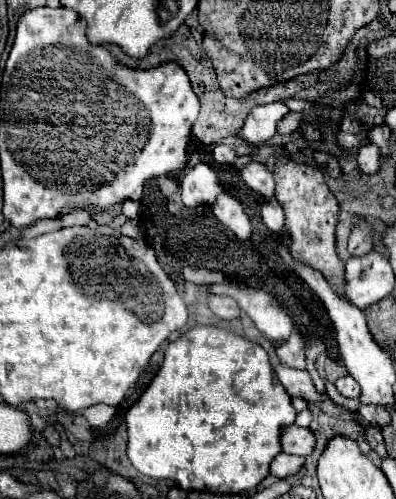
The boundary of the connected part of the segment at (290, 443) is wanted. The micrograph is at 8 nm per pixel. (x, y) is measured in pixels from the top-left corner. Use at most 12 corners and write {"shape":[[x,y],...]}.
{"shape":[[287,427],[283,451],[307,457],[315,449],[311,429]]}

